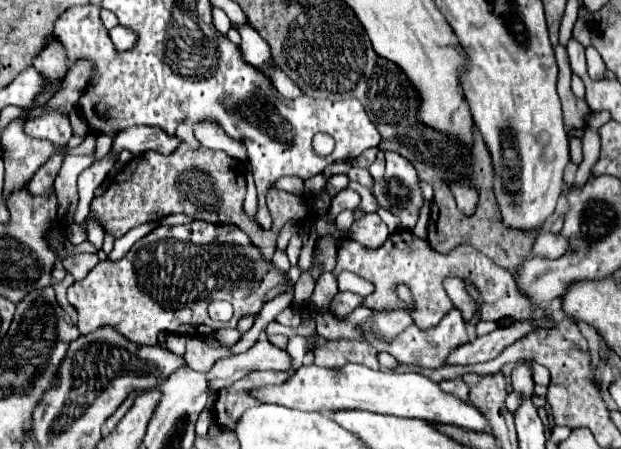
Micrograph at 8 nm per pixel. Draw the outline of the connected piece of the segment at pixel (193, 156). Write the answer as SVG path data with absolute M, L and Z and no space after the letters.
M180 144L180 148L176 152L172 152L170 156L158 154L158 152L144 152L142 156L132 158L120 174L116 174L116 178L112 180L112 184L108 186L108 190L100 196L92 200L92 212L96 214L98 222L104 226L104 230L108 230L114 238L124 236L128 230L132 230L138 224L144 222L160 222L162 218L170 216L170 214L186 214L194 220L204 220L210 224L234 224L238 226L242 232L248 234L250 242L262 252L262 256L266 256L266 260L272 258L274 250L276 250L276 236L282 230L282 226L304 214L304 206L302 206L302 196L278 190L276 194L274 189L270 189L266 196L268 209L273 209L274 230L264 232L256 222L252 222L244 210L242 210L242 202L244 202L244 194L246 194L246 180L244 180L244 166L236 160L230 158L226 152L222 150L208 150L208 148L192 148L192 146L184 146Z

